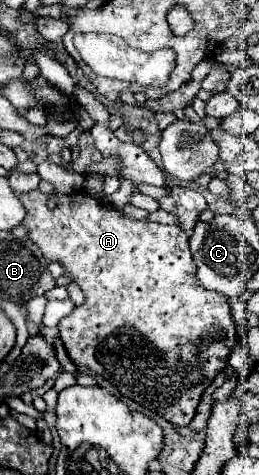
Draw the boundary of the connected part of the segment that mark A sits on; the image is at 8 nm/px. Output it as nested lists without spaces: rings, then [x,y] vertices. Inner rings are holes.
[[[79,189],[67,195],[61,193],[51,193],[45,195],[43,191],[29,191],[25,195],[17,195],[21,199],[21,203],[25,205],[25,219],[23,219],[23,227],[27,227],[27,237],[41,249],[41,253],[45,255],[45,259],[49,263],[61,263],[63,265],[63,273],[71,277],[73,283],[77,283],[81,287],[81,291],[85,293],[85,309],[73,309],[65,319],[61,319],[59,323],[59,337],[65,343],[65,349],[71,357],[71,361],[75,365],[83,365],[87,369],[91,369],[93,373],[101,375],[103,379],[111,381],[121,395],[133,399],[135,403],[139,403],[141,407],[147,407],[151,411],[155,411],[157,415],[161,415],[163,419],[167,419],[173,425],[189,425],[189,421],[195,415],[195,407],[199,405],[201,393],[207,389],[207,385],[215,379],[215,375],[219,371],[225,369],[227,359],[231,355],[231,351],[237,345],[237,329],[235,329],[235,321],[231,315],[231,305],[227,301],[225,295],[217,295],[217,291],[209,291],[205,287],[201,287],[201,283],[197,283],[197,267],[193,267],[193,255],[189,251],[189,237],[185,231],[181,231],[181,227],[177,225],[161,225],[161,223],[151,223],[151,221],[133,221],[129,217],[125,217],[121,211],[105,205],[101,199],[93,197],[91,193]],[[49,199],[55,199],[57,205],[53,209],[49,209]]]

